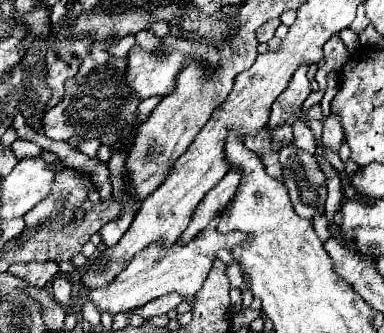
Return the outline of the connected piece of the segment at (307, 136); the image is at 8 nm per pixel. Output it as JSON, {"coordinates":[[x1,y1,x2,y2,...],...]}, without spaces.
{"coordinates":[[294,121,292,129,294,129,294,145,304,149,304,151,308,151,310,155,314,155,314,151,316,151,314,133,302,121]]}

